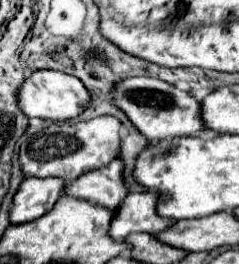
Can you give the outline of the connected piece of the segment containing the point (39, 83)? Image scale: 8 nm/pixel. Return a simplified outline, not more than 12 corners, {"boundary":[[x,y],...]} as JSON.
{"boundary":[[37,70],[17,98],[29,118],[77,118],[91,100],[77,76]]}

